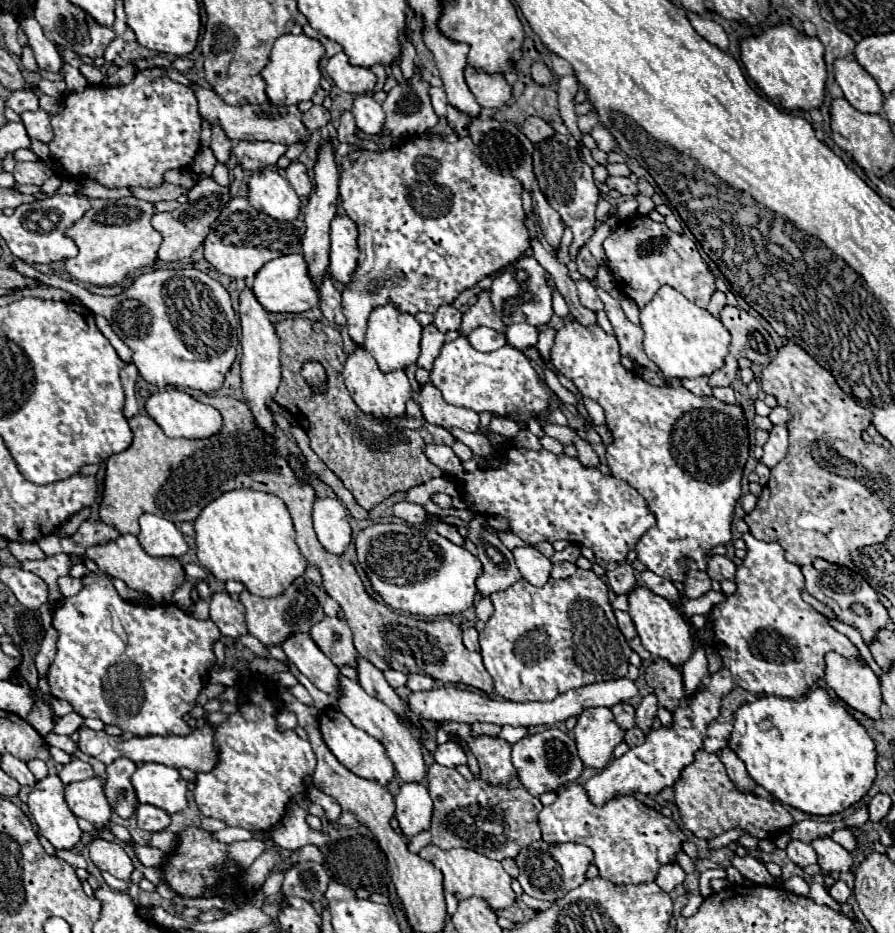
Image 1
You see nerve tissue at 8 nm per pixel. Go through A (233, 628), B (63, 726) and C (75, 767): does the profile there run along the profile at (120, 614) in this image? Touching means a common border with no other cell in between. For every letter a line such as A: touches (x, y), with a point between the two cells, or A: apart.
A: touches (215, 625)
B: touches (79, 713)
C: apart

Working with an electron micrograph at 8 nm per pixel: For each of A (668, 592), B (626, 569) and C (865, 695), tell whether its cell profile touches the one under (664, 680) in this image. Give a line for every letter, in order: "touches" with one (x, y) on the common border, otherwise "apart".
A: apart
B: apart
C: apart

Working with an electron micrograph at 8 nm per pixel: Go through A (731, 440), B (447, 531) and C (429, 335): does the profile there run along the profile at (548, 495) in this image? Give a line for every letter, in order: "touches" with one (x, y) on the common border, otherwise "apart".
A: touches (643, 499)
B: apart
C: apart

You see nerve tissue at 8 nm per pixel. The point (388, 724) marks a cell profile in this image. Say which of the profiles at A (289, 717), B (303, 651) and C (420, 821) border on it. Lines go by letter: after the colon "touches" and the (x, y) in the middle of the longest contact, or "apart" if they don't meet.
A: apart
B: touches (337, 685)
C: touches (413, 781)

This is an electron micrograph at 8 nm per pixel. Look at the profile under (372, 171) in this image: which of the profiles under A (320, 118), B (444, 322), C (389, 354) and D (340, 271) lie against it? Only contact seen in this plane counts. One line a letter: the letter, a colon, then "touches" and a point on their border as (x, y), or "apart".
A: apart
B: touches (442, 305)
C: touches (378, 307)
D: touches (357, 244)

